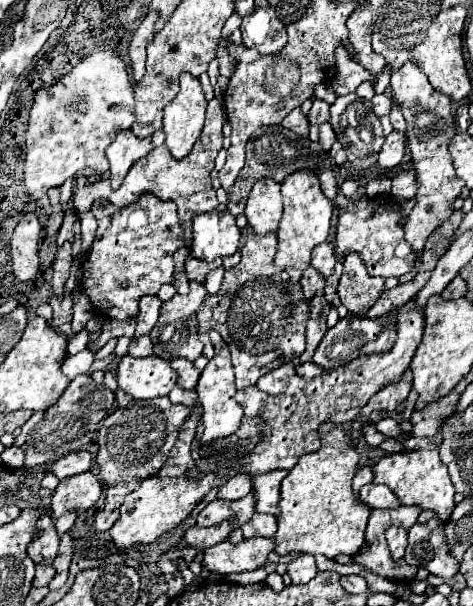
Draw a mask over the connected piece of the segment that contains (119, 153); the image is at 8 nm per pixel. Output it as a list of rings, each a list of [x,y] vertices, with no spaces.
[[[118,129],[114,141],[106,149],[106,157],[110,161],[110,183],[112,189],[118,189],[128,173],[128,169],[148,155],[152,151],[152,141],[148,139],[138,139],[132,131],[128,129]]]

